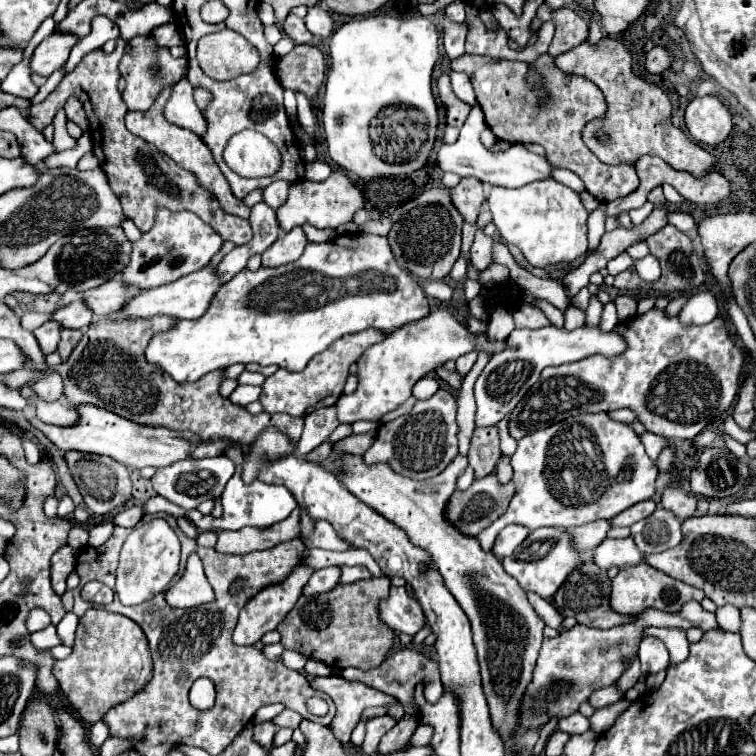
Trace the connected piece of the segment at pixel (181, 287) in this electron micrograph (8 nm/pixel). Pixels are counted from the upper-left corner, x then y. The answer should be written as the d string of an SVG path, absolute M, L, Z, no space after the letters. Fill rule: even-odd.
M207 266L199 272L183 276L171 284L143 290L133 300L129 300L129 304L123 310L123 318L151 318L157 314L165 314L165 316L173 316L179 320L195 320L207 312L213 296L219 292L221 286L223 286L223 282L221 282L219 274L211 266Z

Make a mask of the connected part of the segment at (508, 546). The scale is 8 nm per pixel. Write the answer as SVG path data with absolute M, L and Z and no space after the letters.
M521 524L505 526L493 544L493 554L499 558L509 556L527 536L529 536L529 528L525 528Z

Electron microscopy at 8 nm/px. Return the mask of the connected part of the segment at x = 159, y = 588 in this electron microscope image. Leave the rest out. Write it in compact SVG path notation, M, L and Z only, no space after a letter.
M153 518L137 524L133 532L127 536L119 558L117 596L121 598L121 602L127 606L135 606L165 592L179 572L179 558L181 558L179 538L165 518Z

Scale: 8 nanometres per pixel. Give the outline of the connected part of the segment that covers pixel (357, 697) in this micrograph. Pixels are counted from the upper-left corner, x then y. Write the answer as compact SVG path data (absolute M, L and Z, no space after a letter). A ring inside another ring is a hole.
M331 674L325 678L313 678L311 684L315 690L329 694L331 700L335 702L337 714L331 722L331 732L343 744L349 742L351 732L353 732L361 712L369 706L387 706L395 720L401 720L405 716L401 704L395 698L391 698L383 692L377 692L361 682L349 682L339 674Z

